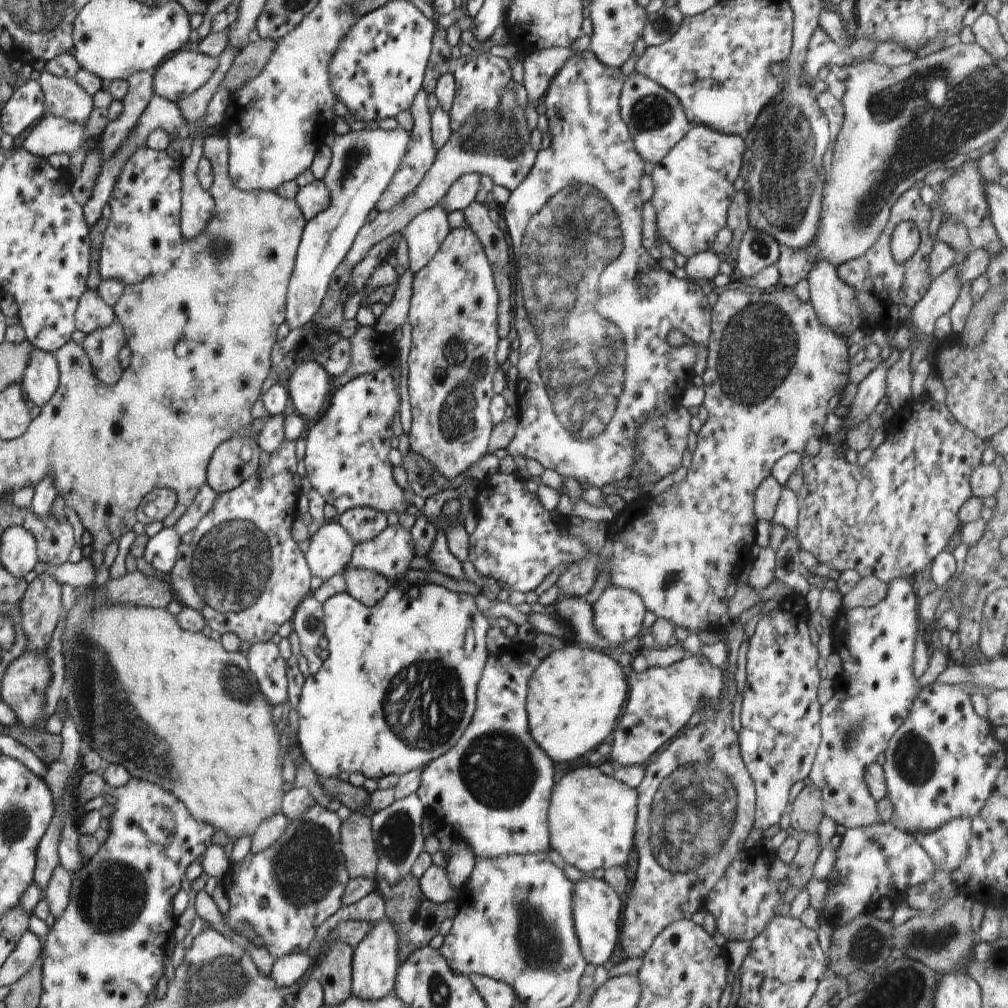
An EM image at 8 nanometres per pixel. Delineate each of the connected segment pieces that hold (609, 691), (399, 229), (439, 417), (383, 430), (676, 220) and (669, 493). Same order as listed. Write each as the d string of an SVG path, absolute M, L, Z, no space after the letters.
M576 642L552 652L540 661L528 683L527 716L531 737L553 763L572 762L586 752L593 752L615 729L629 691L627 672L618 664L615 656L590 647L580 648Z
M512 81L512 84L503 92L501 101L496 110L477 113L471 117L457 131L452 131L446 144L439 148L436 158L424 175L420 184L411 195L402 199L388 212L375 212L370 220L358 231L348 254L343 260L352 269L367 254L378 241L392 235L401 235L406 225L422 211L441 205L447 190L455 180L470 173L486 174L492 178L495 185L503 186L513 191L534 166L537 152L530 146L531 130L527 125L527 109L517 105L516 94L521 88Z
M465 222L458 228L450 229L446 238L442 241L441 248L430 259L430 262L421 268L413 276L412 298L410 301L408 321L412 326L412 342L410 354L408 357L408 392L410 396L410 406L412 413L411 432L408 435L410 443L410 452L422 455L439 473L442 473L445 479L449 481L459 481L462 476L474 462L478 462L487 454L487 446L490 433L493 429L492 418L494 415L491 411L490 401L495 395L493 391L493 376L498 369L504 369L496 360L497 344L501 336L498 334L498 303L499 296L495 285L493 270L486 258L482 243L474 234L474 231Z
M396 356L391 366L357 376L345 385L335 387L322 416L304 433L306 450L303 460L308 480L325 502L334 506L338 516L354 507L368 507L388 515L390 512L405 512L409 506L404 499L404 491L396 484L394 466L388 460L388 453L392 449L390 439L393 437L391 422L400 409L398 385L393 381L393 372L400 368L399 363Z
M692 125L686 136L655 164L651 173L654 192L650 197L650 204L656 213L658 234L661 241L668 242L684 258L710 251L716 234L726 226L727 212L737 193L734 190L734 180L738 178L744 151L745 144L740 136L722 134L706 125Z
M784 288L772 292L746 292L746 290L726 290L719 294L719 299L714 308L711 308L711 333L710 342L707 344L707 365L703 373L703 386L705 397L701 404L708 411L708 418L697 432L697 447L693 452L690 467L687 468L686 479L681 483L673 483L663 494L652 497L642 494L626 505L623 511L606 525L606 540L601 551L599 572L606 569L611 575L611 585L629 588L637 592L645 604L657 617L670 621L675 627L683 626L691 633L708 631L711 625L719 623L719 618L726 613L728 597L726 588L732 582L737 582L746 564L752 563L756 557L756 522L757 518L753 509L755 490L760 483L772 472L774 463L788 453L804 451L806 442L811 436L820 438L823 435L822 427L825 424L829 409L827 402L836 394L840 394L849 382L848 338L835 333L825 327L816 316L810 301L802 303L793 289Z

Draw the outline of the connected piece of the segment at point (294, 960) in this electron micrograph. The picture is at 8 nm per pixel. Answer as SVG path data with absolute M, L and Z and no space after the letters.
M307 952L285 954L275 959L269 977L277 982L278 987L289 987L311 972L315 961Z

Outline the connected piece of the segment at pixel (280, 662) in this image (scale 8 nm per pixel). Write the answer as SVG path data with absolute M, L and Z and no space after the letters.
M271 641L253 644L247 655L250 672L254 674L255 681L259 684L259 692L272 707L284 704L287 701L286 661L279 653L279 646Z

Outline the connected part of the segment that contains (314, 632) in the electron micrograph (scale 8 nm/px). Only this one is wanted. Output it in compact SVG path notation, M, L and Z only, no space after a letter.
M308 596L300 601L291 618L291 626L300 640L301 653L306 658L309 674L314 675L322 666L323 661L316 655L314 649L318 640L324 636L324 605L314 596Z

